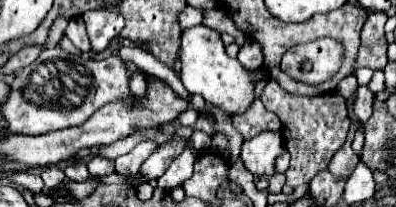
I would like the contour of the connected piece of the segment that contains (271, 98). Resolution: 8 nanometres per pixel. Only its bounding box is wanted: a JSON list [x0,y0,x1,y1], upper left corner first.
[262,79,350,187]

